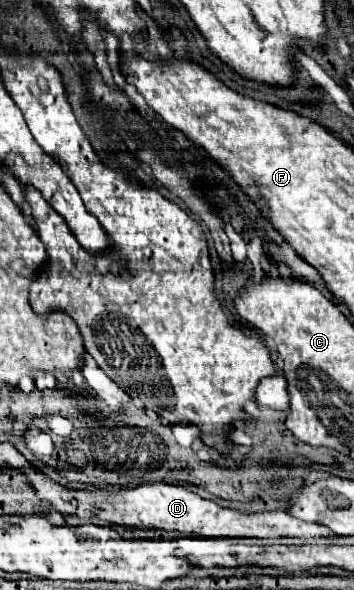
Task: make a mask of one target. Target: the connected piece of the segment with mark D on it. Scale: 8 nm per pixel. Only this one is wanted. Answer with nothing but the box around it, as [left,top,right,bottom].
[16,451,338,545]

